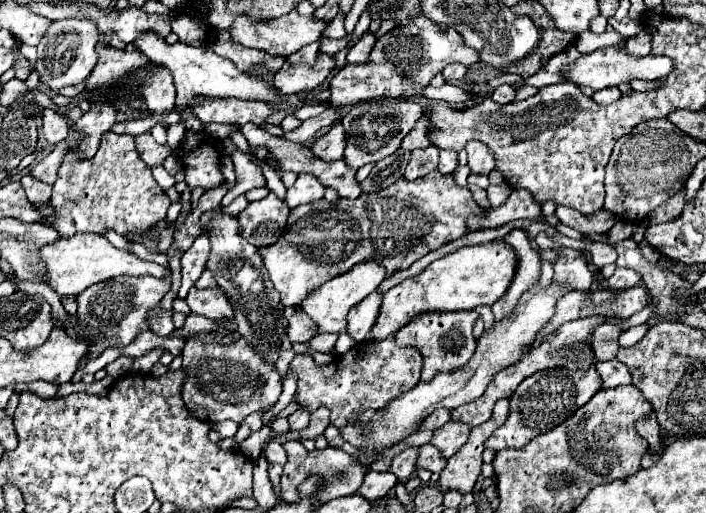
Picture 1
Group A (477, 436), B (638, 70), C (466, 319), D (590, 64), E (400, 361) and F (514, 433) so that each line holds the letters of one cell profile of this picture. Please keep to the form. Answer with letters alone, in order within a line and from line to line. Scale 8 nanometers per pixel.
A
B D
C
E
F

